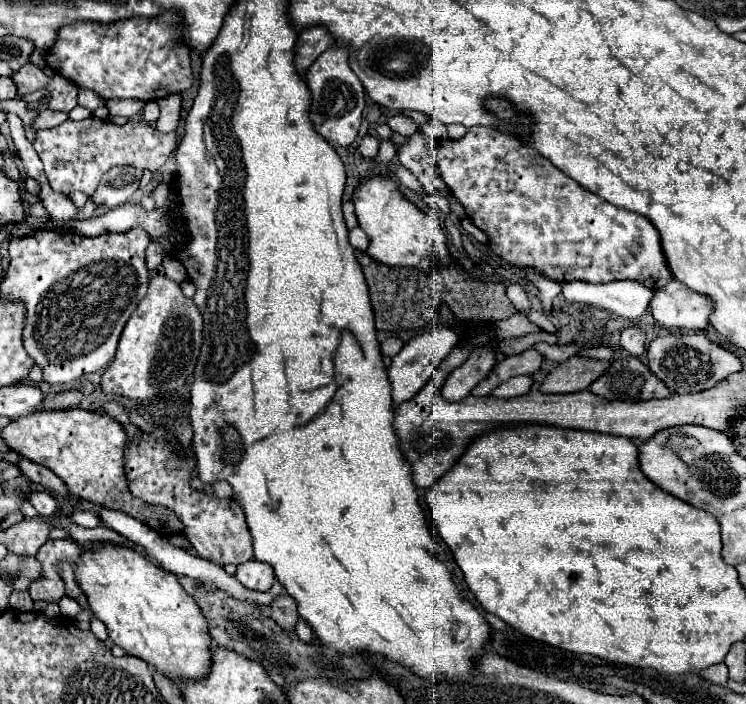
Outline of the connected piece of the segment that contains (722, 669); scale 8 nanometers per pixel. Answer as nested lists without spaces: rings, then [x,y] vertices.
[[[718,663],[718,665],[702,669],[698,675],[704,677],[704,679],[708,679],[708,681],[712,681],[712,683],[726,685],[726,681],[728,681],[728,667],[724,663]]]

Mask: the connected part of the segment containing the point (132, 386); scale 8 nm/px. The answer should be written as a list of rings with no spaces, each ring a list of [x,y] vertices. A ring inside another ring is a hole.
[[[156,275],[150,279],[148,293],[136,307],[136,311],[130,315],[128,323],[124,325],[124,335],[120,335],[116,359],[108,365],[108,369],[102,373],[100,387],[106,395],[112,397],[128,397],[132,401],[146,401],[150,397],[174,391],[182,387],[196,365],[198,353],[202,345],[202,315],[192,303],[192,299],[186,299],[180,291],[180,285],[170,281],[164,275]]]

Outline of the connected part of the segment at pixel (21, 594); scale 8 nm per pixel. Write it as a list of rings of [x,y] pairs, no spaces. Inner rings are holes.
[[[15,591],[10,596],[9,606],[15,611],[30,612],[34,611],[34,602],[28,591]]]

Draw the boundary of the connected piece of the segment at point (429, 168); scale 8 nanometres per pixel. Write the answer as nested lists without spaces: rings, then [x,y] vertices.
[[[422,131],[414,133],[408,143],[398,149],[398,159],[408,171],[416,175],[428,193],[446,189],[436,167],[436,141],[428,139]]]

